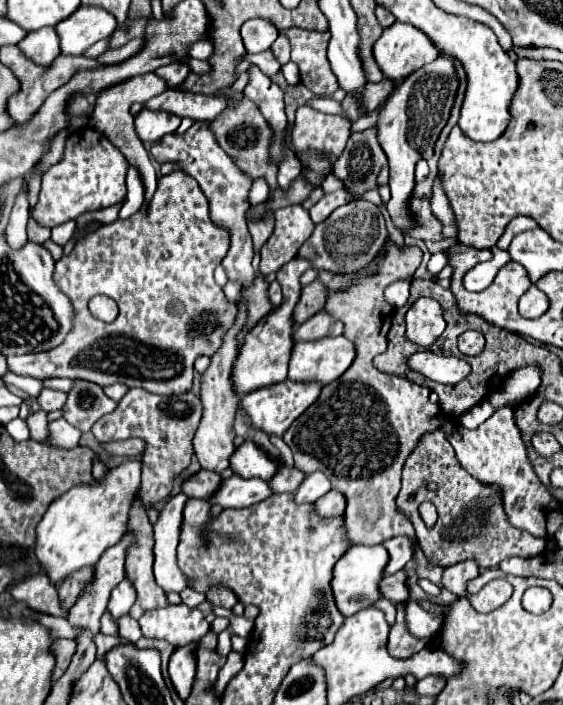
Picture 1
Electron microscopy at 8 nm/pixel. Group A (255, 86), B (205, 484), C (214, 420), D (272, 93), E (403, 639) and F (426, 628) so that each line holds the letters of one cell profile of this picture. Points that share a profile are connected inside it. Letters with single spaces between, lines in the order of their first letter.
A D
B
C
E
F

